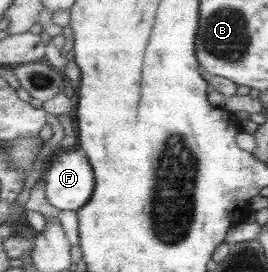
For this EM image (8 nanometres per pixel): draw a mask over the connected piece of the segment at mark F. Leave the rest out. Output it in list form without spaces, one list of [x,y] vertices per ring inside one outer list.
[[[79,148],[57,151],[43,171],[44,196],[59,211],[81,208],[94,187],[92,168]]]

